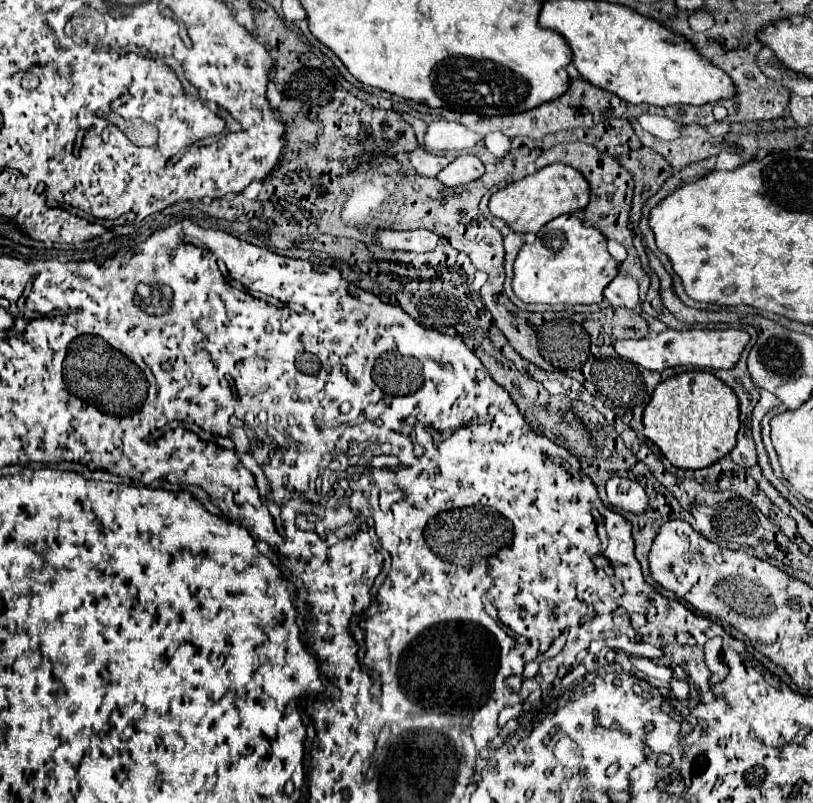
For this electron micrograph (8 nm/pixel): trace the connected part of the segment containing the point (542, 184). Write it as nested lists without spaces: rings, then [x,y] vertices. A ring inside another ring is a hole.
[[[551,163],[539,169],[537,173],[527,175],[517,183],[509,183],[507,187],[493,193],[489,201],[489,209],[495,217],[503,219],[513,231],[537,233],[545,223],[549,223],[555,217],[585,209],[589,203],[589,195],[591,195],[591,187],[577,169],[563,163]]]

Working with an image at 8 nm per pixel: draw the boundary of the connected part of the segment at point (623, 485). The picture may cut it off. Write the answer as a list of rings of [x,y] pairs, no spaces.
[[[611,477],[605,483],[605,491],[611,505],[627,509],[627,511],[645,511],[647,501],[649,501],[645,489],[631,479]]]

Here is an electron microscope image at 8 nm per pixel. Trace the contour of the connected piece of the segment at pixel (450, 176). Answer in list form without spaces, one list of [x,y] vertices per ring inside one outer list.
[[[463,155],[451,161],[439,175],[437,179],[443,181],[447,187],[457,187],[457,185],[467,185],[473,179],[479,179],[485,173],[485,167],[479,157],[475,155]]]

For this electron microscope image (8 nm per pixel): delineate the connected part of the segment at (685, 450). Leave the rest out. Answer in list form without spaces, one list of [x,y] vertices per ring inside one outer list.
[[[683,371],[675,377],[669,377],[661,381],[653,395],[651,401],[643,409],[643,433],[647,439],[651,439],[663,453],[663,457],[681,469],[703,469],[719,461],[723,455],[727,455],[737,441],[737,431],[739,431],[739,401],[735,393],[719,381],[713,373],[707,371]]]

